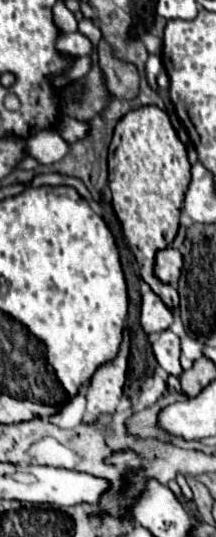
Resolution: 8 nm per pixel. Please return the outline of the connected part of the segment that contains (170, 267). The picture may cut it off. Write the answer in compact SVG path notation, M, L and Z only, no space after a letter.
M173 246L157 252L155 274L159 280L163 280L171 286L177 286L177 280L181 276L181 252Z

